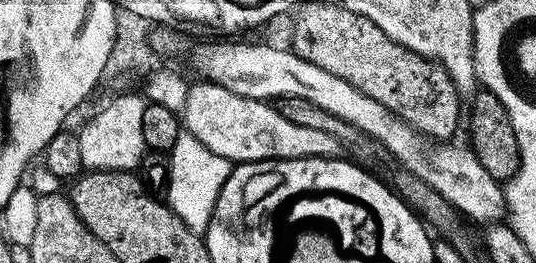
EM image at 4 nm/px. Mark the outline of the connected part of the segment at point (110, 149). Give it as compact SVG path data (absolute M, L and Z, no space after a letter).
M121 94L113 98L82 130L77 139L79 149L83 152L85 170L96 172L99 170L128 170L136 171L140 167L142 158L147 151L143 144L143 108L146 99L137 94Z

